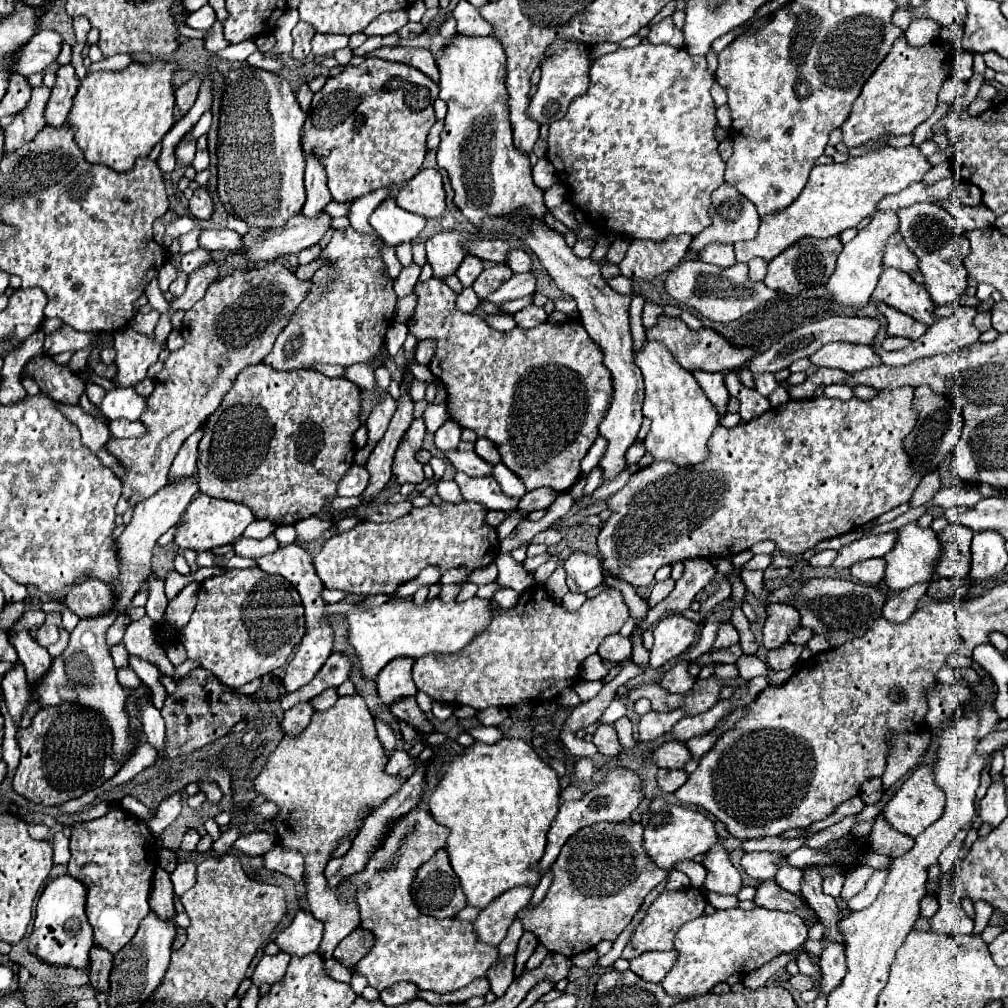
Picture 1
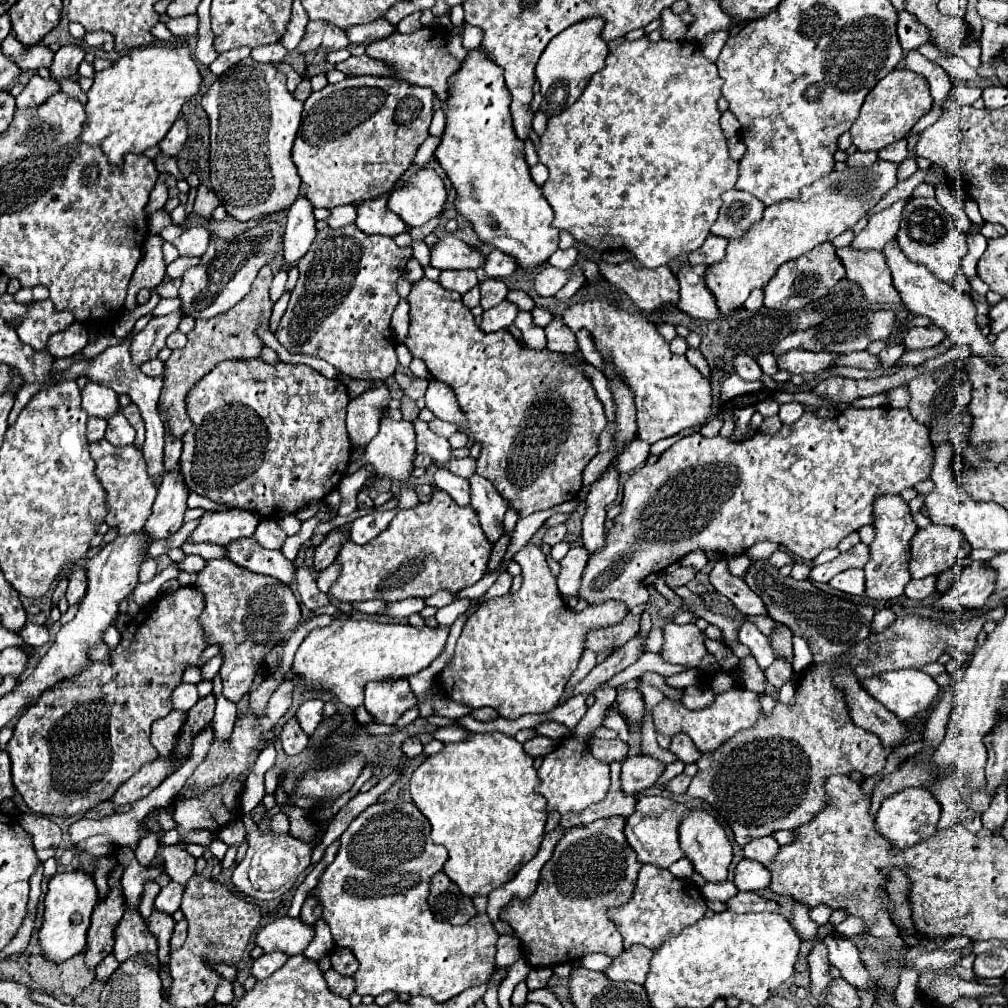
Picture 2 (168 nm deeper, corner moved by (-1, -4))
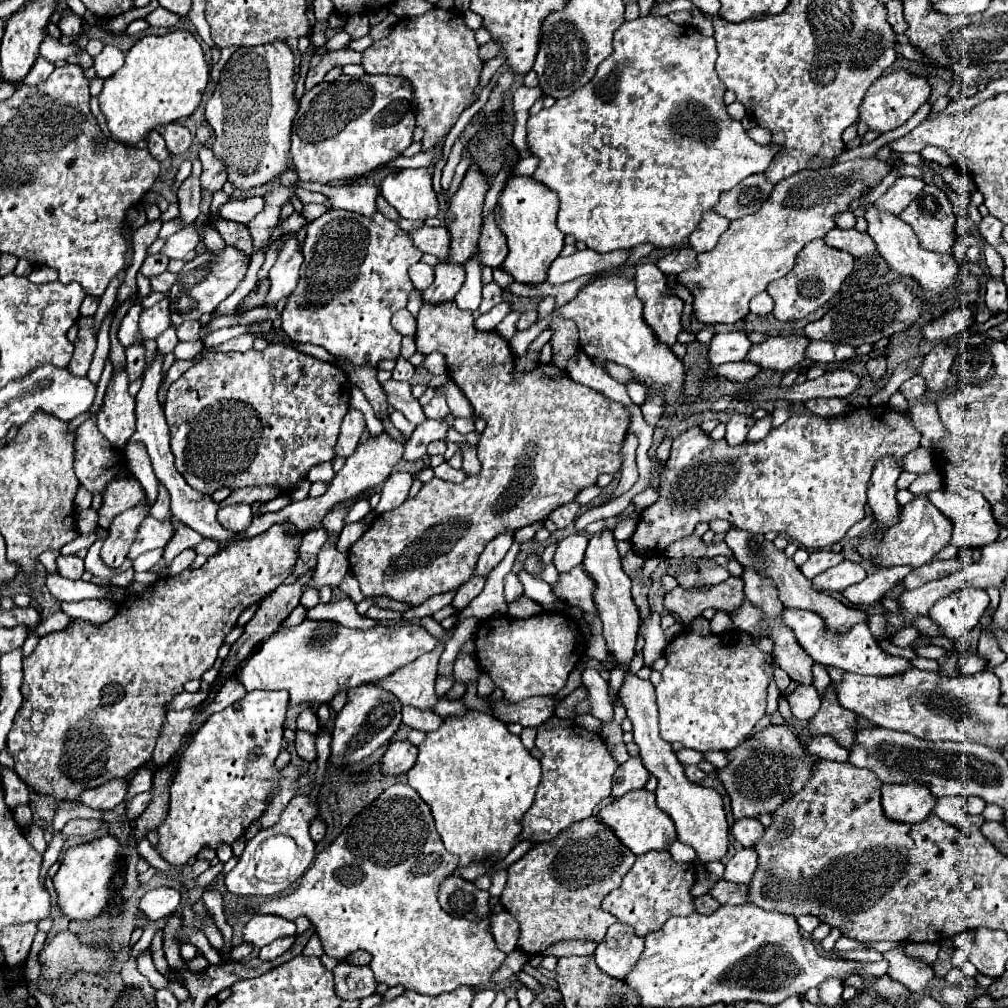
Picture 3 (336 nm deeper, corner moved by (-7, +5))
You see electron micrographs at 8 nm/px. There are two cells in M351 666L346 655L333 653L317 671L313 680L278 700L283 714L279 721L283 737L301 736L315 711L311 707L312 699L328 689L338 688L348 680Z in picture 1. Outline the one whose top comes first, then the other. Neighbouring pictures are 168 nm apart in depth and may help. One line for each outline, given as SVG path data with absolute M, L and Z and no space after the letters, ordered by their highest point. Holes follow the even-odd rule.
M333 653L317 671L313 680L292 693L286 694L279 701L281 713L284 715L296 705L312 701L316 695L331 688L338 688L348 680L351 672L351 661L342 653Z
M311 701L301 703L288 710L279 721L283 737L300 737L301 733L308 727L314 711L311 707Z

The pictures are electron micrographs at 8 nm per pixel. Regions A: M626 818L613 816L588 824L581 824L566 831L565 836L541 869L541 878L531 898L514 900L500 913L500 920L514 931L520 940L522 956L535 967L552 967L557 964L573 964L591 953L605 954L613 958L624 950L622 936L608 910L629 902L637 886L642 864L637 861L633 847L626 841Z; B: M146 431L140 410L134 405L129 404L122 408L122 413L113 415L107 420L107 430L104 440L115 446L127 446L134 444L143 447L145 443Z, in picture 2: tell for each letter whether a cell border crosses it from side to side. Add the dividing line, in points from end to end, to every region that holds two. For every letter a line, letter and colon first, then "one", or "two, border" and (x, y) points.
A: one
B: two, border (122, 413), (135, 431), (134, 442)

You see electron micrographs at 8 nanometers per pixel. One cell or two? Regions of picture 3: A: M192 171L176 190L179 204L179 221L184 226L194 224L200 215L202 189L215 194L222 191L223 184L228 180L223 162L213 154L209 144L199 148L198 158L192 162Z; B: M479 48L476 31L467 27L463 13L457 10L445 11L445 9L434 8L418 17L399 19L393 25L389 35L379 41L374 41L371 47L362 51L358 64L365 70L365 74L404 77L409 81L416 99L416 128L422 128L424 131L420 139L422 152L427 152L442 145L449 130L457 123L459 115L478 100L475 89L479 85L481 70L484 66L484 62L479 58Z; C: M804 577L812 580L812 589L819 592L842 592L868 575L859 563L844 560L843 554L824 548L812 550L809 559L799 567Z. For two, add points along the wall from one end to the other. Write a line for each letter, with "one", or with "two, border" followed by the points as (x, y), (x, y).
A: two, border (198, 157), (201, 163), (199, 183), (202, 188)
B: one
C: two, border (843, 559), (841, 562), (820, 572), (812, 580)

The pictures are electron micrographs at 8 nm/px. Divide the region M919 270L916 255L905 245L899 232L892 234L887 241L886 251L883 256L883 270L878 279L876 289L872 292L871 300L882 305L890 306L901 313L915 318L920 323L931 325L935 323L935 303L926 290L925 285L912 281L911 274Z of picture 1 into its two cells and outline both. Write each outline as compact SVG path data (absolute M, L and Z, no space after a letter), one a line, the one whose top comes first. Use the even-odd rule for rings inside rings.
M899 232L892 234L887 241L883 256L883 267L903 270L908 275L913 274L915 270L919 270L916 255L905 245Z
M883 267L871 300L890 306L901 313L915 318L920 323L935 323L935 303L925 285L912 281L911 275L903 270Z

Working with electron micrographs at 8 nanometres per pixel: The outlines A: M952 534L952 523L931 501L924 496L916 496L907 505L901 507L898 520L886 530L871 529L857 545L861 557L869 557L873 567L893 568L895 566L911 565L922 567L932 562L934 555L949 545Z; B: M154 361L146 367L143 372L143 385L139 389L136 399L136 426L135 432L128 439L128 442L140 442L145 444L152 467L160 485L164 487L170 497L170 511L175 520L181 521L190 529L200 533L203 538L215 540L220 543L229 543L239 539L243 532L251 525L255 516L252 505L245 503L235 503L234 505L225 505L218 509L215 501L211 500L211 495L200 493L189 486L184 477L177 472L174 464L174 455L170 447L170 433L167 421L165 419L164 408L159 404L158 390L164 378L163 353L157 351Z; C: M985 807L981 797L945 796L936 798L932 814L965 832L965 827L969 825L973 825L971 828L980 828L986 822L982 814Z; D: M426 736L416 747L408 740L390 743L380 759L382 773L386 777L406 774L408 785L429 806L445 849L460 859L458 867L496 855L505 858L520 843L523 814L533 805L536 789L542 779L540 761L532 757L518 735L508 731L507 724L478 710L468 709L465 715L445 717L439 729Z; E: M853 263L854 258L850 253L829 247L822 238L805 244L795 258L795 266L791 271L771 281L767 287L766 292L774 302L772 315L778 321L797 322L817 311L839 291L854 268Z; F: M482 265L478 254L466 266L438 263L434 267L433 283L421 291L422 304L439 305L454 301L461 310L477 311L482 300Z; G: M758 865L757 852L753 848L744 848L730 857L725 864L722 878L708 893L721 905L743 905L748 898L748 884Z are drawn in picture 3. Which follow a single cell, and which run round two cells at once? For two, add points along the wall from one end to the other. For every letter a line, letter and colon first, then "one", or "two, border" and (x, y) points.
A: one
B: two, border (218, 509), (215, 514), (216, 520), (239, 536)
C: two, border (965, 798), (963, 808), (971, 815), (981, 814)
D: two, border (417, 746), (416, 760), (405, 773)
E: one
F: two, border (464, 266), (464, 280), (454, 295), (454, 300)
G: two, border (721, 878), (730, 882), (747, 884)

